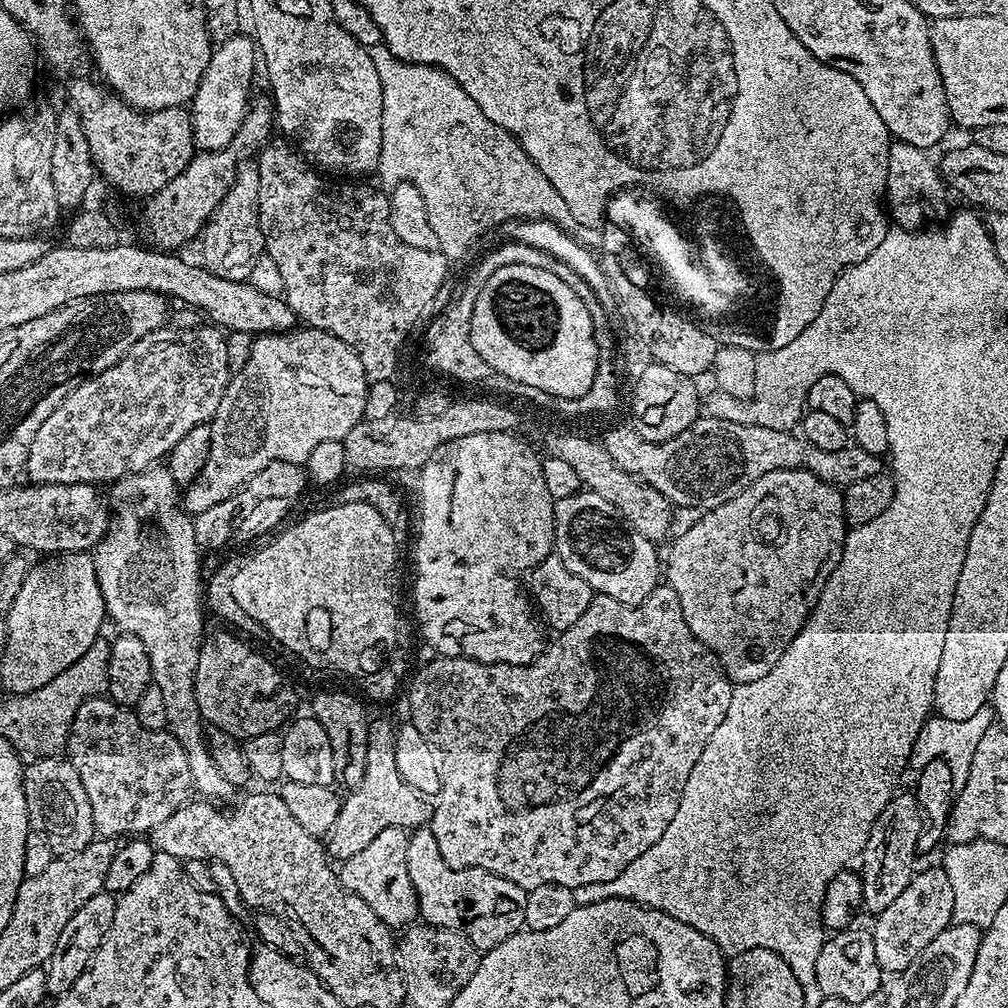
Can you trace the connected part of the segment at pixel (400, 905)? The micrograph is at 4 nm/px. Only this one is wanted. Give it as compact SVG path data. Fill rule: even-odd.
M402 828L382 830L378 838L373 838L363 850L358 850L360 856L343 861L339 865L338 875L341 882L350 891L360 888L360 897L369 904L376 913L379 923L386 929L398 928L404 930L417 919L420 904L416 900L416 890L410 880L410 870L406 866L406 846L409 833Z

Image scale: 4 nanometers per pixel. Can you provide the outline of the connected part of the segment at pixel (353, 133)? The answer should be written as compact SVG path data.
M346 33L342 47L348 52L348 64L277 62L262 66L272 87L270 97L279 131L289 132L315 167L344 178L375 173L382 150L382 82L378 82L371 51L360 44L359 39Z

